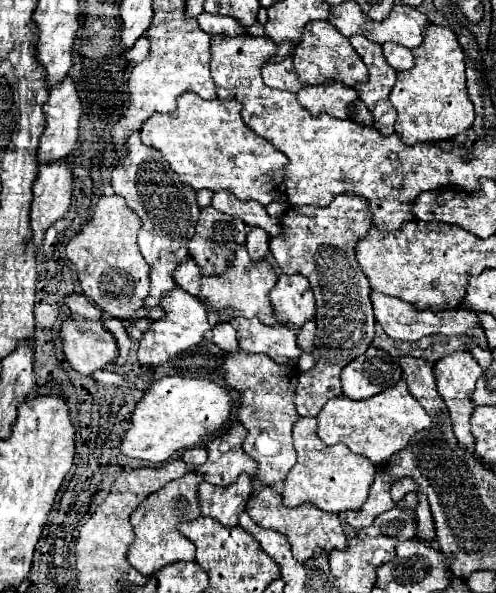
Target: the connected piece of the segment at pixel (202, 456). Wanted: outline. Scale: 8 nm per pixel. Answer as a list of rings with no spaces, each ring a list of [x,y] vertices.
[[[204,446],[188,448],[188,450],[184,450],[182,460],[188,464],[188,468],[190,468],[190,470],[194,470],[194,468],[198,468],[200,464],[204,464],[204,462],[206,462],[206,448],[204,448]]]

